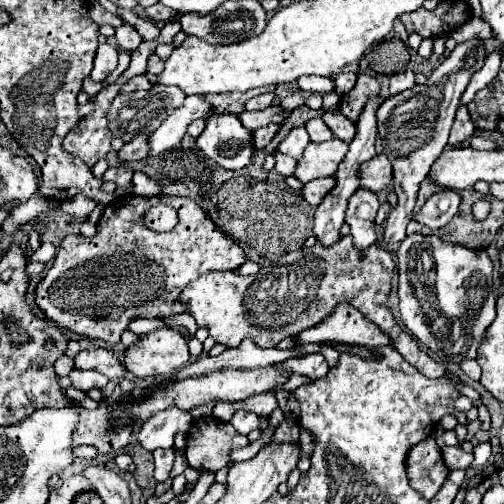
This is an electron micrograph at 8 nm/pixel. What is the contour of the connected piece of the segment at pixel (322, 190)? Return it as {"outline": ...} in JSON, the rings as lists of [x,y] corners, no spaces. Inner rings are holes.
{"outline":[[[332,177],[314,179],[314,181],[310,181],[310,183],[304,183],[304,185],[302,185],[300,195],[302,195],[310,205],[314,205],[314,207],[316,207],[316,205],[324,199],[324,195],[332,189],[332,185],[334,185],[334,179],[332,179]]]}

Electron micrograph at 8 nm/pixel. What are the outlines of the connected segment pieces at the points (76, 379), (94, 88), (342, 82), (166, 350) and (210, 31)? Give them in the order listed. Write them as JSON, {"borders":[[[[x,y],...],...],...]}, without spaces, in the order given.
{"borders":[[[[72,369],[68,373],[68,379],[72,381],[72,385],[80,391],[88,391],[88,389],[104,389],[108,383],[106,375],[100,375],[98,371],[80,371],[80,369]]],[[[90,77],[83,80],[82,91],[85,92],[89,98],[95,97],[102,89],[106,87],[106,81],[95,82]]],[[[340,73],[336,77],[336,93],[338,95],[348,93],[354,87],[354,83],[356,83],[356,73]]],[[[160,327],[156,331],[150,331],[146,335],[140,335],[136,343],[132,343],[130,347],[126,347],[124,353],[124,365],[126,369],[134,375],[134,377],[160,377],[160,375],[170,375],[172,371],[180,369],[182,365],[186,365],[190,359],[188,353],[188,345],[186,339],[170,327]]],[[[226,1],[216,11],[208,13],[208,15],[184,13],[180,17],[180,23],[182,23],[184,33],[196,35],[196,37],[200,37],[200,39],[204,39],[208,43],[224,45],[224,43],[238,43],[242,39],[260,35],[264,31],[264,27],[266,27],[266,13],[264,13],[264,9],[262,9],[262,5],[258,1],[242,1],[242,3]]]]}

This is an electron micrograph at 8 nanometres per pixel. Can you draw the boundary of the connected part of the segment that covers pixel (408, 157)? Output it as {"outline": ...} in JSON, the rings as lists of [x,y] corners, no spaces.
{"outline":[[[468,41],[456,45],[452,53],[432,71],[432,79],[424,85],[414,85],[400,95],[388,97],[376,111],[378,117],[378,137],[382,139],[384,155],[388,155],[394,169],[394,191],[398,195],[398,205],[390,211],[384,229],[386,243],[400,243],[406,237],[406,225],[414,217],[414,201],[418,185],[428,175],[432,163],[444,151],[448,143],[448,133],[460,105],[460,97],[470,83],[472,73],[476,73],[484,63],[486,51],[482,41]]]}

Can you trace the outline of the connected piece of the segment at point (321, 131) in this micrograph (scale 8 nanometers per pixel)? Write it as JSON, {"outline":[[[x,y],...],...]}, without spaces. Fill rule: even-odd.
{"outline":[[[320,117],[310,119],[310,121],[306,123],[306,131],[308,131],[308,135],[310,135],[310,139],[312,139],[314,143],[332,139],[332,131],[330,131],[328,127],[324,127],[324,121],[322,121]]]}

